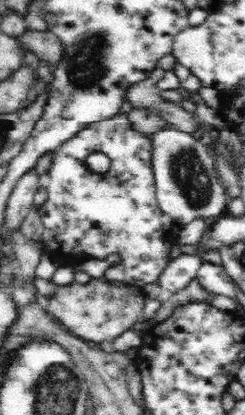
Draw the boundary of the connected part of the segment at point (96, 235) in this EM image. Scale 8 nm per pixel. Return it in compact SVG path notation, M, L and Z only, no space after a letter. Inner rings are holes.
M118 114L114 117L111 117L110 119L87 125L83 131L79 131L79 133L75 135L75 138L66 141L65 144L61 145L61 147L58 147L59 149L53 154L53 165L51 165L51 168L48 169L47 175L45 177L47 181L46 189L48 198L46 202L38 208L38 212L41 216L41 221L44 226L42 245L46 251L49 251L55 255L60 253L71 253L75 255L83 253L95 259L107 259L111 253L117 253L117 255L121 257L121 261L119 261L117 265L111 265L105 270L103 276L105 280L112 283L125 283L129 286L136 286L139 289L141 289L144 285L147 285L147 283L155 283L155 281L157 282L161 271L163 271L165 265L167 265L167 263L169 263L171 260L169 254L174 241L168 239L168 235L171 226L173 226L175 222L169 215L166 215L166 213L160 210L156 200L155 180L151 166L152 148L151 140L149 139L149 135L146 136L145 134L132 129L132 124L127 120L125 114ZM96 152L105 154L105 156L111 160L111 167L106 173L92 172L86 165L86 158L90 154L94 154Z

